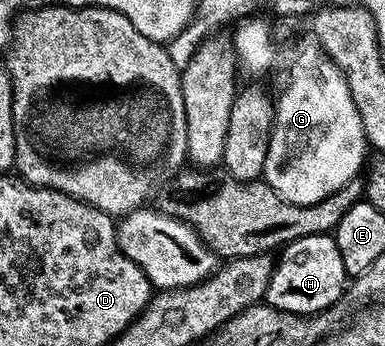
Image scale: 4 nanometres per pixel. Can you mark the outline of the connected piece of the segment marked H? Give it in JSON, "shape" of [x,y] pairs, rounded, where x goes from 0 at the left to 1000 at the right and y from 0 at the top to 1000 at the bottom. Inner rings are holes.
{"shape":[[[857,676],[790,682],[766,699],[748,699],[730,714],[722,740],[696,809],[688,882],[714,884],[738,902],[826,908],[860,893],[875,876],[868,870],[891,858],[904,827],[904,795],[894,751],[883,751],[883,717],[873,717]]]}

